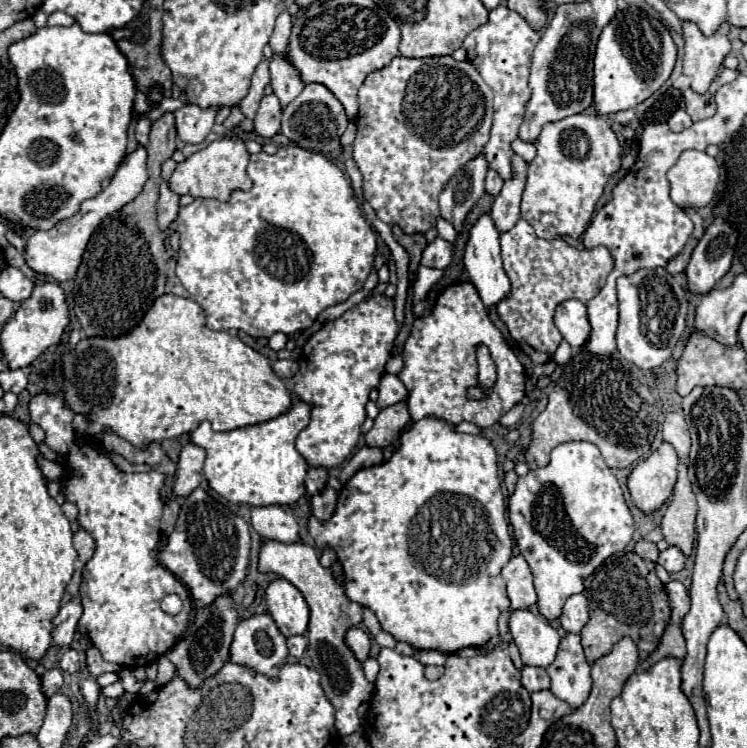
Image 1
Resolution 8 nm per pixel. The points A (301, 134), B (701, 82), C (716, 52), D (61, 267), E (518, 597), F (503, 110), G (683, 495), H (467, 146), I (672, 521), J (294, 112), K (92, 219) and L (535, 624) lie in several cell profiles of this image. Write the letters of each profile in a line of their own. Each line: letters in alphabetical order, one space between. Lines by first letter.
A J
B C
D K
E
F
G I
H
L

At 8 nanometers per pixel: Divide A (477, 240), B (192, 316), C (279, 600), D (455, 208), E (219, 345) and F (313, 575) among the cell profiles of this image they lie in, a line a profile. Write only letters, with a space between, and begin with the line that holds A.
A
B E
C
D
F

